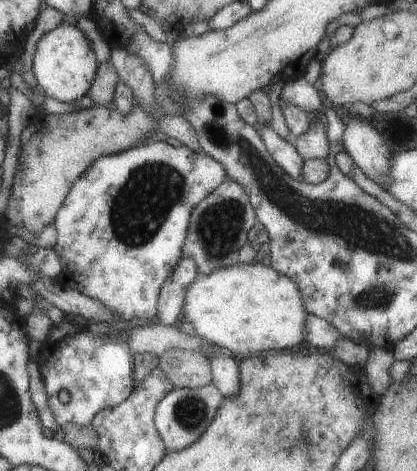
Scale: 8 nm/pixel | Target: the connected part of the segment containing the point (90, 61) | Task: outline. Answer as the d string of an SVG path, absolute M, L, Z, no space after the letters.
M59 24L37 41L36 51L31 59L31 70L37 86L45 96L59 102L73 103L88 94L98 62L85 37L76 26Z

